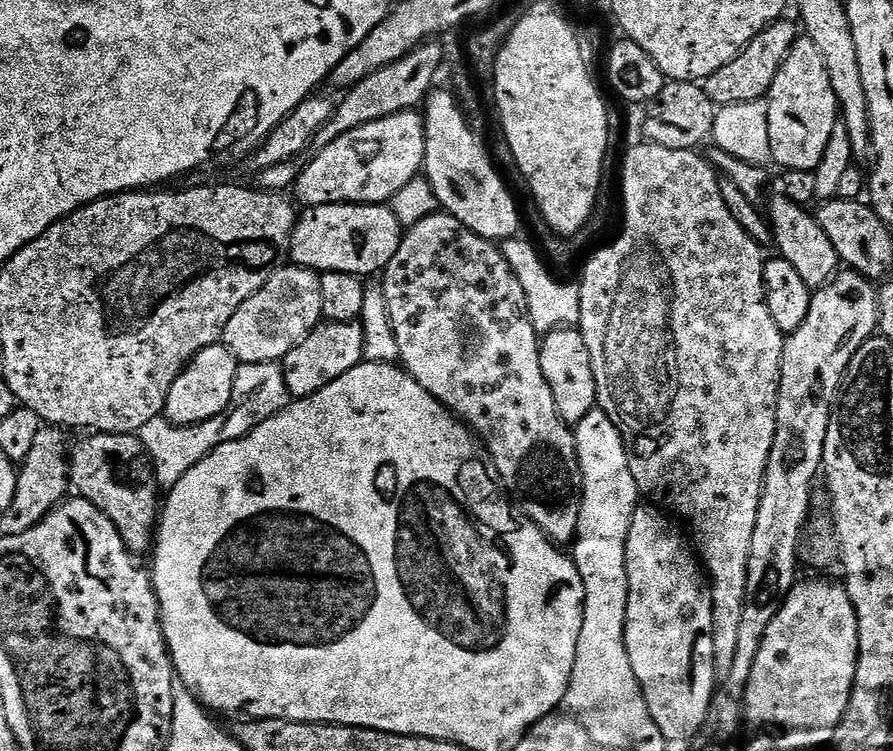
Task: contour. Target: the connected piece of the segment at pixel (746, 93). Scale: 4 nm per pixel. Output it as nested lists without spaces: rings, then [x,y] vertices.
[[[788,18],[775,20],[769,28],[763,28],[730,63],[722,66],[722,70],[710,74],[703,80],[702,87],[716,105],[750,102],[767,97],[790,46],[798,38],[797,25],[793,24],[788,21]]]

